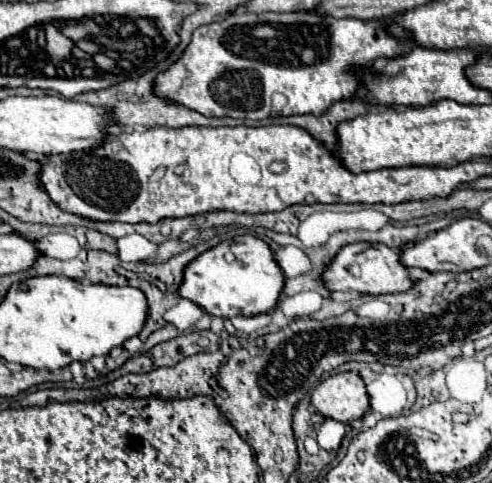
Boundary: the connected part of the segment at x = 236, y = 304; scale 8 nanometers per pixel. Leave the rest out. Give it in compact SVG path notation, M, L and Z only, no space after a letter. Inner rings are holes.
M235 236L191 260L183 270L183 282L177 292L181 298L195 302L209 316L229 320L235 316L259 316L271 312L281 288L283 272L269 246L255 236Z

